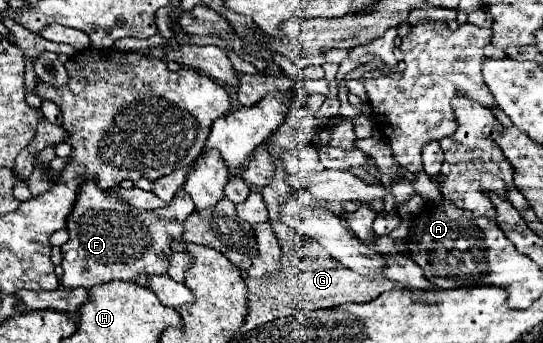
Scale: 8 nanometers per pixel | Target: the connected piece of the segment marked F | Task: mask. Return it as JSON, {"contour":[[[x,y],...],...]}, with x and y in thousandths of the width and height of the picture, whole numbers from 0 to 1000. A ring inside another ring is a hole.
{"contour":[[[158,525],[122,653],[129,700],[118,717],[129,717],[129,770],[114,770],[118,799],[110,828],[118,840],[169,840],[214,810],[247,816],[250,799],[306,799],[317,746],[313,706],[331,700],[335,653],[354,612],[357,589],[343,571],[339,548],[324,560],[306,606],[273,618],[236,601],[210,577],[203,554],[184,554],[169,525]]]}

